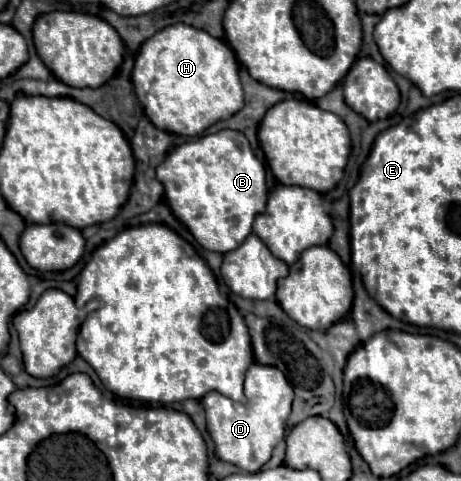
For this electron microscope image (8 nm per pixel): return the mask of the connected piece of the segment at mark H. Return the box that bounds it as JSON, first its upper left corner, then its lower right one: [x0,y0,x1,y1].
[131,22,243,136]

